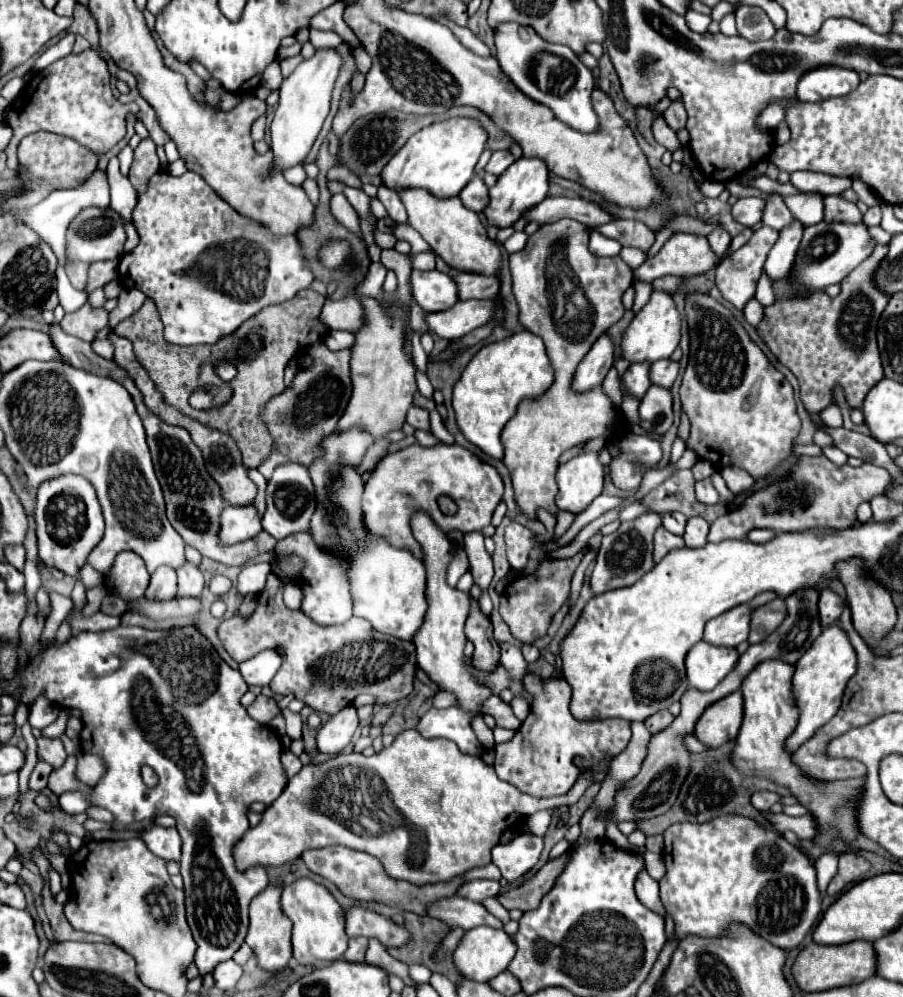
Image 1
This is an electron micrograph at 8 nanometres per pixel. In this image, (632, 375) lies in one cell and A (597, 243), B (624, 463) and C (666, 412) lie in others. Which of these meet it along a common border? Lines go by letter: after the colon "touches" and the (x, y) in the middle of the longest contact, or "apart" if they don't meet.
A: apart
B: apart
C: touches (645, 392)

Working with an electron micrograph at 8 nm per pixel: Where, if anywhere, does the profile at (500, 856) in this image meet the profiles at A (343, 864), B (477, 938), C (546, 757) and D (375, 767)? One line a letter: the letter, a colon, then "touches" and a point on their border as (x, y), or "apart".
A: touches (497, 867)
B: apart
C: apart
D: touches (491, 850)

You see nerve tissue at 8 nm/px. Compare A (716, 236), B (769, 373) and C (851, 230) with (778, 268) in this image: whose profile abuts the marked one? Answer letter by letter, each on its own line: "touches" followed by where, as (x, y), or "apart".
A: apart
B: apart
C: touches (795, 259)

